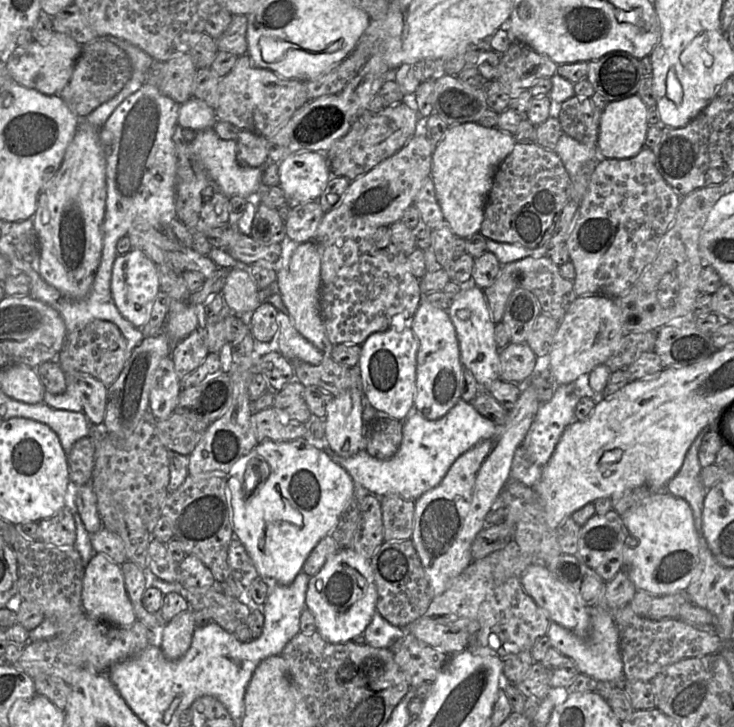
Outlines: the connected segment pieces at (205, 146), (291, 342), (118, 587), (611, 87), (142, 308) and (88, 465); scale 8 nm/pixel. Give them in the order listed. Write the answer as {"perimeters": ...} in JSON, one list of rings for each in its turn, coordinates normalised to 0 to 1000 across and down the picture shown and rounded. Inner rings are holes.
{"perimeters":[[[[278,177],[267,180],[266,191],[260,199],[264,213],[309,271],[327,270],[346,274],[353,256],[357,253],[360,230],[328,228],[323,221],[323,194],[304,193],[290,177]]],[[[377,431],[379,458],[366,470],[346,469],[346,481],[356,488],[377,483],[391,495],[407,494],[424,502],[435,502],[441,491],[437,481],[416,466],[402,451],[392,432]]],[[[131,761],[116,781],[112,829],[117,847],[143,857],[174,862],[187,853],[163,777],[139,761]]],[[[837,72],[800,88],[800,110],[830,140],[868,129],[875,109],[871,81],[851,72]]],[[[180,341],[172,349],[159,351],[154,362],[150,398],[165,433],[191,453],[202,442],[218,399],[215,366],[198,348],[185,341]]],[[[114,601],[101,609],[91,627],[94,659],[110,669],[123,664],[129,633],[129,615],[123,601]]]]}

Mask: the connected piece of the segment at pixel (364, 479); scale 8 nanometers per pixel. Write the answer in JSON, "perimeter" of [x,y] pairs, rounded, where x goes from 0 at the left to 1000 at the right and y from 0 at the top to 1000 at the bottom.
{"perimeter":[[[627,549],[595,578],[584,578],[568,567],[550,580],[545,615],[530,631],[514,631],[497,618],[477,629],[466,629],[448,615],[443,620],[455,635],[477,652],[486,669],[493,669],[503,678],[515,684],[540,681],[567,689],[579,677],[601,664],[623,630],[669,601],[676,593],[676,586],[672,579],[657,572],[643,554]]]}

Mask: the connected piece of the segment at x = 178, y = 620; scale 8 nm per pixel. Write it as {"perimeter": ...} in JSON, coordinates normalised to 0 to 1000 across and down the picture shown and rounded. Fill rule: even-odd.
{"perimeter":[[[256,838],[222,858],[218,891],[226,906],[240,909],[257,894],[267,867],[264,840]]]}

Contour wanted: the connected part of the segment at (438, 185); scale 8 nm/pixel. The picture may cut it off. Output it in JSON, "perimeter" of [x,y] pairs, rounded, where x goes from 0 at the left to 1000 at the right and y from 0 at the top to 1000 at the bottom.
{"perimeter":[[[650,168],[612,173],[601,194],[593,201],[589,215],[587,242],[595,276],[605,303],[623,326],[639,327],[653,320],[659,301],[659,287],[669,261],[674,237],[703,198],[700,186],[676,176],[663,176]]]}

